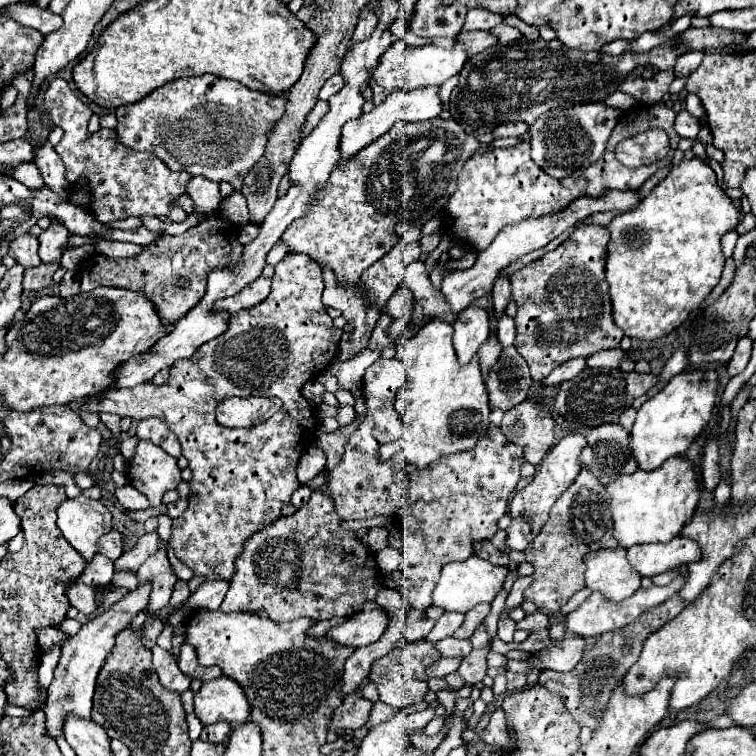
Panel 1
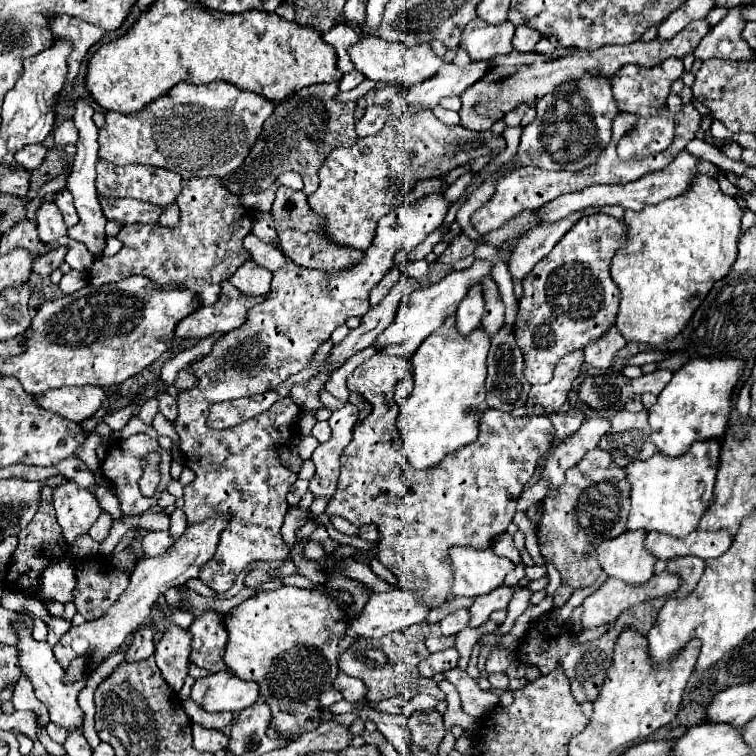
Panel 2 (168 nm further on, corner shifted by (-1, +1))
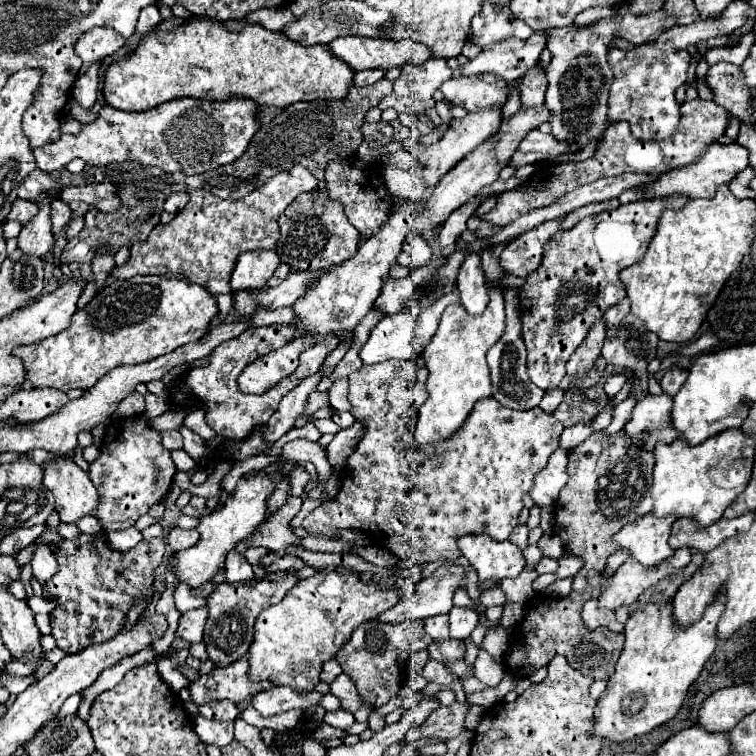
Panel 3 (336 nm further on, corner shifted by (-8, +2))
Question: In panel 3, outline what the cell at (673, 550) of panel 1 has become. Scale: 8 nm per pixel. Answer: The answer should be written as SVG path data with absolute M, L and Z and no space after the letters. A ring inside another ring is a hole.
M748 513L748 515L736 517L736 519L720 519L714 525L702 529L690 519L680 519L680 521L674 521L674 525L672 525L668 545L672 549L688 547L688 549L696 549L700 553L708 553L708 551L716 549L722 541L748 531L752 521L754 521L754 513Z

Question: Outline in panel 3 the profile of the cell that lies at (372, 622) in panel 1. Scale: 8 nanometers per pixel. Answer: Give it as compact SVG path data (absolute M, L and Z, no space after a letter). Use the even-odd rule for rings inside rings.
M442 565L430 577L422 579L417 584L413 583L411 579L398 579L396 591L400 591L400 599L398 599L398 603L392 609L382 613L378 617L378 621L382 621L382 623L402 623L402 621L410 621L410 619L424 621L424 619L434 617L434 615L448 615L450 609L452 609L454 589L458 587L462 575L464 575L464 569L460 565L452 565L452 567Z

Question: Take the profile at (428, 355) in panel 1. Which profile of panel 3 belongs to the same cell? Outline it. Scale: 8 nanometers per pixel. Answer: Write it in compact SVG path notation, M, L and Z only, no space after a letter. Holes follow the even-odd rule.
M490 289L490 303L480 317L468 315L466 309L462 309L462 305L446 307L436 335L422 353L430 375L426 379L428 401L420 407L416 423L418 445L424 447L450 439L464 425L476 401L492 397L486 351L502 337L502 331L504 331L504 297L498 289Z

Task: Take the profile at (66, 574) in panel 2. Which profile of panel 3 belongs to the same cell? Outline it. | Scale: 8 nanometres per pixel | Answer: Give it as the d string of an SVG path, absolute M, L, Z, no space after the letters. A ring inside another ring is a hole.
M40 547L32 559L32 571L34 571L34 577L38 579L38 583L42 587L46 587L46 581L50 577L54 577L54 573L58 573L58 561L54 557L54 553L46 547Z

